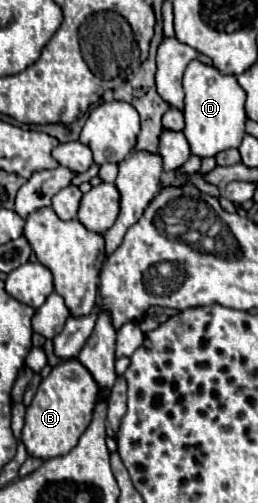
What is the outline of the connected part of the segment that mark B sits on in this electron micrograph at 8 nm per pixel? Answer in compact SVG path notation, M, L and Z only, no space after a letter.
M67 359L57 367L53 367L51 373L41 381L25 413L21 441L25 443L27 453L39 459L51 459L69 453L69 449L77 445L81 433L87 429L93 417L97 395L99 395L97 381L93 381L93 375L77 359Z

